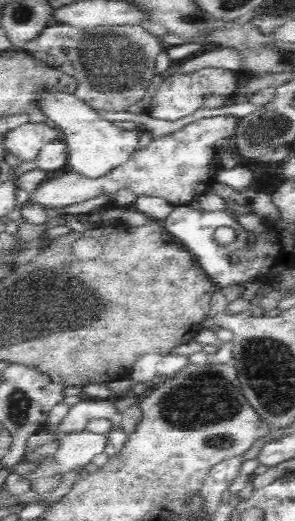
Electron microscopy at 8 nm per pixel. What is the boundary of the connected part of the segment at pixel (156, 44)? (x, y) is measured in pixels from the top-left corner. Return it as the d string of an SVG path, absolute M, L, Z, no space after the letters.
M52 23L44 30L41 37L29 45L28 49L31 51L32 59L74 78L77 82L74 94L87 102L95 111L103 109L103 111L117 113L117 111L126 111L127 107L145 97L156 75L155 59L159 53L166 51L166 47L167 45L161 42L160 38L149 33L142 26L101 25L93 29L83 29L69 23Z

